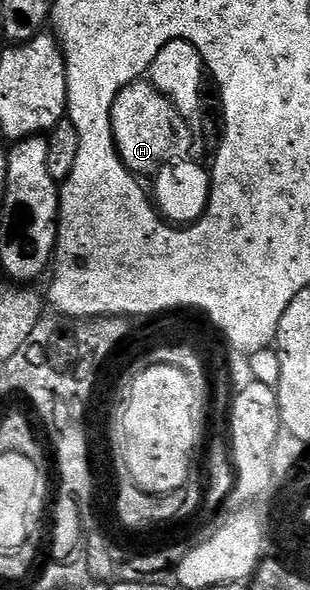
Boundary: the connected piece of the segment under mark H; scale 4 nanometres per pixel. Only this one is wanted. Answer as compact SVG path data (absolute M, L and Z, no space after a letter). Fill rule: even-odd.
M146 78L135 80L127 88L120 90L118 97L111 99L111 108L107 111L105 122L110 125L110 146L119 157L122 172L135 180L136 185L142 183L142 172L158 172L164 164L190 164L196 159L196 153L193 152L194 136L190 133L191 121L182 117L173 102Z

